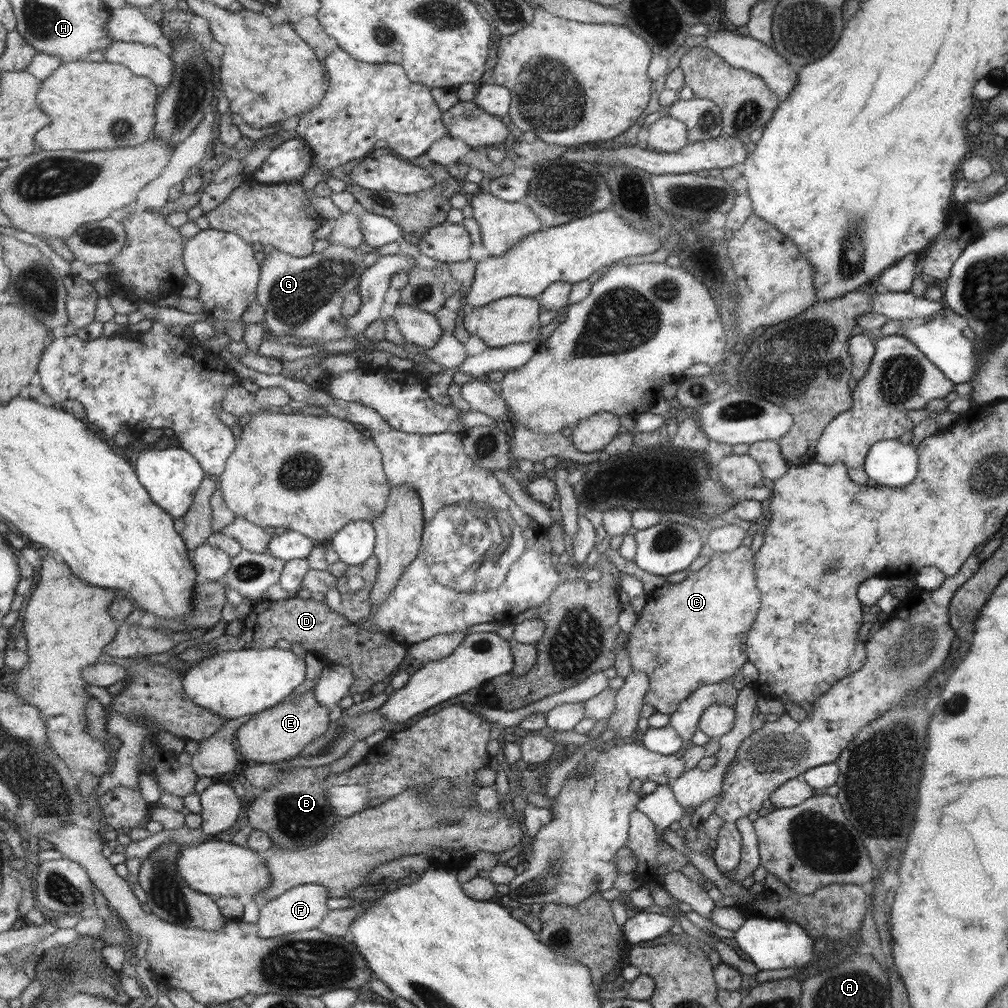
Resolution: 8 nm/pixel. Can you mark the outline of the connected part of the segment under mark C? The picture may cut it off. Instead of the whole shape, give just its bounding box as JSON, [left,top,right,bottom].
[627,545,759,715]

